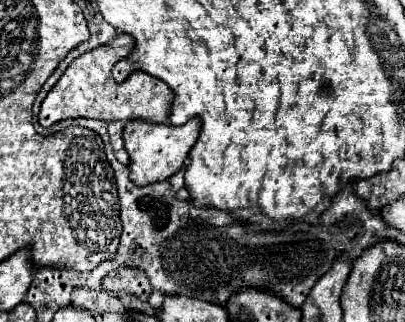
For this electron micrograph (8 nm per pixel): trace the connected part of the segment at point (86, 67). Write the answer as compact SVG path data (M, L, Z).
M117 35L109 45L101 45L93 51L85 51L77 57L53 85L39 109L39 125L49 127L55 121L69 117L91 117L101 121L131 121L147 119L153 123L167 123L169 111L173 107L175 93L157 77L143 75L141 71L131 73L125 83L117 83L111 77L113 65L127 57L133 49L133 39L129 35Z

